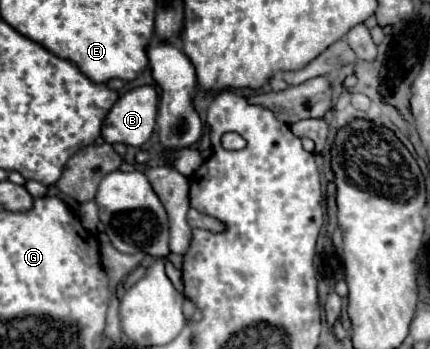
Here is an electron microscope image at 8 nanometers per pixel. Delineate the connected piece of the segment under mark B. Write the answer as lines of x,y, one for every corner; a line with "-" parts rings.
139,86
125,92
103,120
105,142
141,146
153,134
157,120
157,92
153,86

